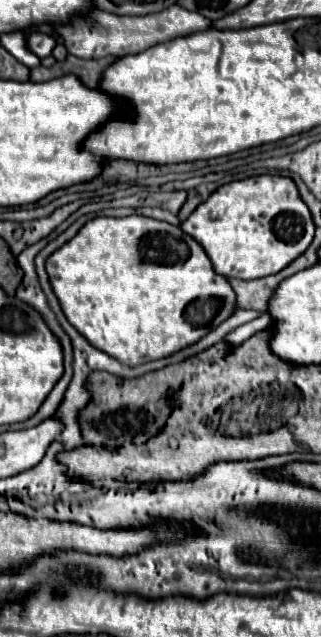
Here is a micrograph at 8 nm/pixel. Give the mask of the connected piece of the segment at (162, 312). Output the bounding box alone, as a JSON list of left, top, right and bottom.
[47,216,237,366]

